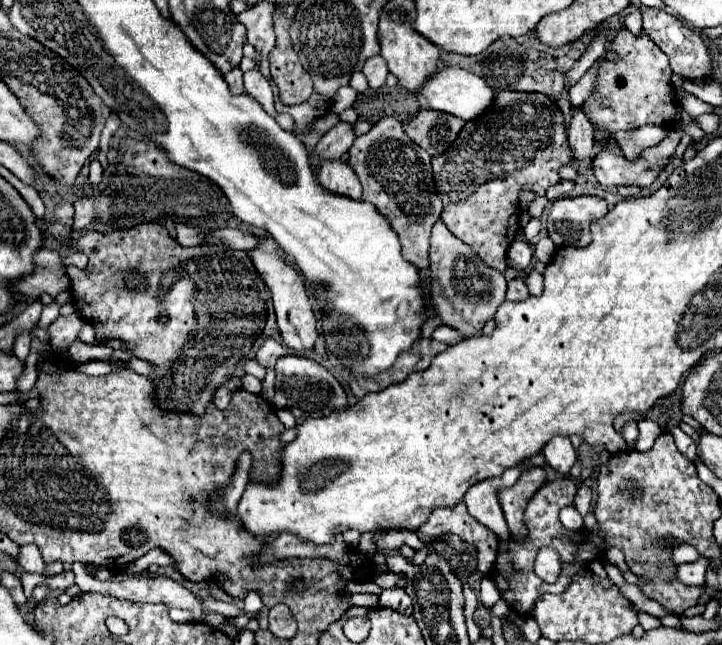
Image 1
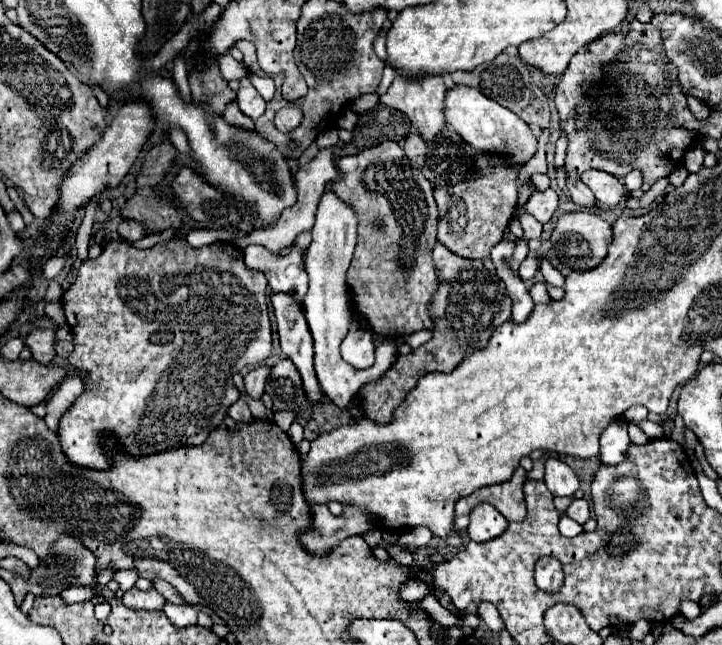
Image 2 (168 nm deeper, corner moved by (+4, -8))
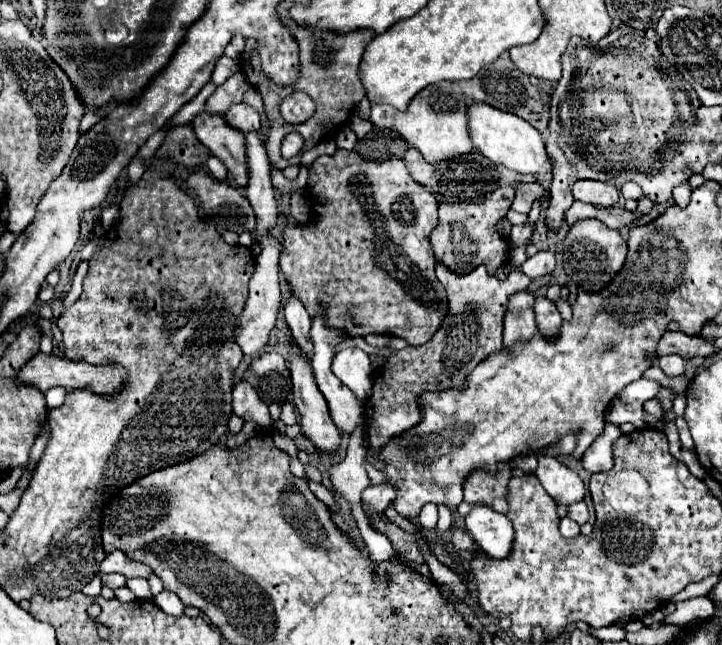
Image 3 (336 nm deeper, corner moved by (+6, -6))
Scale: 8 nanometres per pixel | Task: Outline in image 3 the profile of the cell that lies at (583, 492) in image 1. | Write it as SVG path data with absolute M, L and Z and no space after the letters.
M577 502L577 504L571 504L569 506L569 514L567 514L571 520L575 520L577 524L585 524L589 520L590 514L587 510L587 504L585 502Z

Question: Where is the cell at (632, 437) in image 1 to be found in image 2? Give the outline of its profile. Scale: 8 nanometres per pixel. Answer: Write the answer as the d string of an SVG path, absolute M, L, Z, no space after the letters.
M617 418L607 426L607 432L601 436L601 454L599 460L603 464L619 464L627 456L629 448L629 436L627 436L627 420Z

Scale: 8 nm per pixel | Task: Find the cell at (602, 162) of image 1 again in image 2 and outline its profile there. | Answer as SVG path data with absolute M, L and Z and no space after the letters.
M587 170L583 172L583 182L593 190L595 198L603 204L603 206L617 206L625 194L627 194L627 188L611 174L607 172L601 172L601 170Z

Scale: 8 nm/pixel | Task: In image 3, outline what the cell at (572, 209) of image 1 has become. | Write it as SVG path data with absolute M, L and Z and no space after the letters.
M589 218L579 220L575 226L571 226L567 238L565 238L565 252L563 252L563 268L567 276L585 292L601 292L613 276L621 270L627 256L627 242L621 236L619 230L607 228L601 220Z

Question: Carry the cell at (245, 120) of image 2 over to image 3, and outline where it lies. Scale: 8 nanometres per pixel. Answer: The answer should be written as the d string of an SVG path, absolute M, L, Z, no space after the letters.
M257 132L245 134L245 138L247 138L247 158L249 158L249 184L245 188L245 196L249 198L257 214L255 238L265 238L265 234L269 234L269 230L277 224L279 216L269 176L269 158Z

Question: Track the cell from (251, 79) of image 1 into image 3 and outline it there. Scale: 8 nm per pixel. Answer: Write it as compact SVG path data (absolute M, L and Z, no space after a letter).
M245 104L231 106L231 110L225 114L225 122L243 134L259 130L259 114Z

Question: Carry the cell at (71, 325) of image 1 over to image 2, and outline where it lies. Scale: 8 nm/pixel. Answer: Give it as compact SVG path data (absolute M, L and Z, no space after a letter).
M43 328L43 330L33 330L27 336L27 346L31 348L31 354L37 362L49 364L55 358L55 346L57 346L57 330L53 328Z

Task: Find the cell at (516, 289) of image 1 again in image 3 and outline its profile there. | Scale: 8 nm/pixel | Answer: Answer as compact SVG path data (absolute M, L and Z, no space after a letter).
M517 292L509 298L509 306L503 322L503 348L509 350L517 342L529 342L537 332L535 312L533 312L535 296L529 292Z

